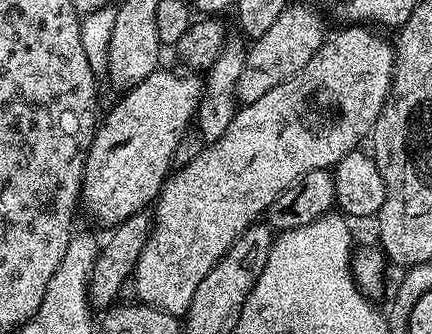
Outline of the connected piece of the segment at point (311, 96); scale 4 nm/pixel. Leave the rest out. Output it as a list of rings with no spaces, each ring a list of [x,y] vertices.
[[[355,26],[359,28],[343,28],[340,32],[335,32],[324,39],[323,44],[317,50],[317,54],[313,54],[313,58],[309,58],[309,62],[301,71],[293,78],[289,78],[285,83],[273,86],[273,90],[269,90],[269,94],[261,94],[261,98],[257,98],[257,102],[252,104],[243,104],[238,109],[233,118],[233,122],[229,122],[229,130],[225,130],[225,134],[221,134],[221,138],[217,142],[206,145],[201,150],[201,154],[197,154],[197,158],[193,158],[193,162],[189,162],[184,168],[174,171],[168,175],[167,180],[163,184],[163,189],[159,192],[157,199],[153,204],[153,227],[151,237],[147,239],[145,250],[141,250],[141,258],[135,267],[135,275],[133,277],[137,286],[137,294],[142,303],[148,304],[151,308],[156,308],[162,312],[167,312],[170,316],[182,317],[186,313],[189,302],[193,302],[193,294],[197,290],[197,286],[201,286],[201,278],[205,278],[205,274],[209,274],[209,270],[213,270],[213,266],[221,259],[229,250],[229,246],[233,246],[235,239],[240,236],[248,228],[250,224],[256,223],[260,219],[259,216],[266,213],[273,206],[273,202],[281,193],[289,186],[293,186],[293,182],[297,182],[305,174],[309,174],[309,170],[317,170],[325,168],[334,169],[341,158],[345,158],[345,154],[356,151],[360,147],[359,144],[368,139],[371,129],[375,127],[377,118],[383,109],[383,103],[387,101],[387,95],[391,93],[391,80],[395,76],[395,59],[397,57],[396,49],[383,36],[374,36],[370,32],[370,27]]]

